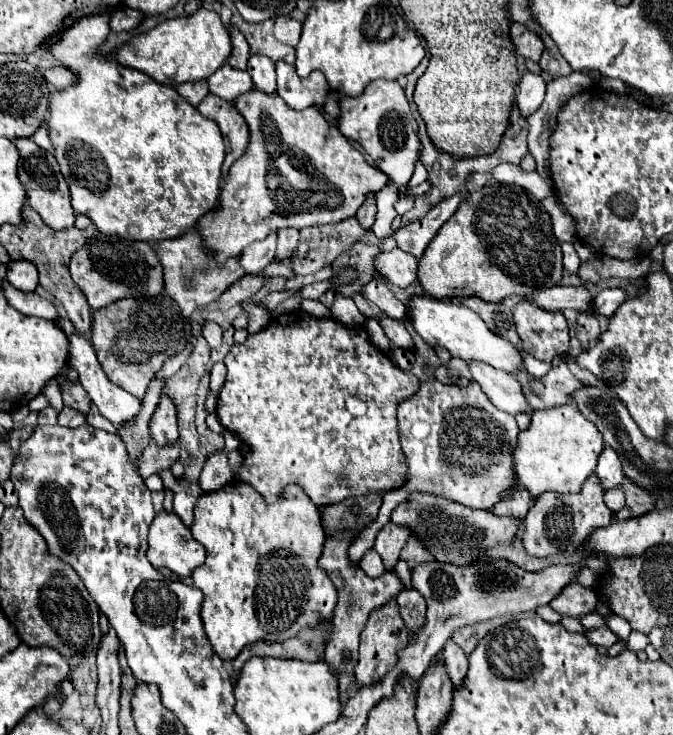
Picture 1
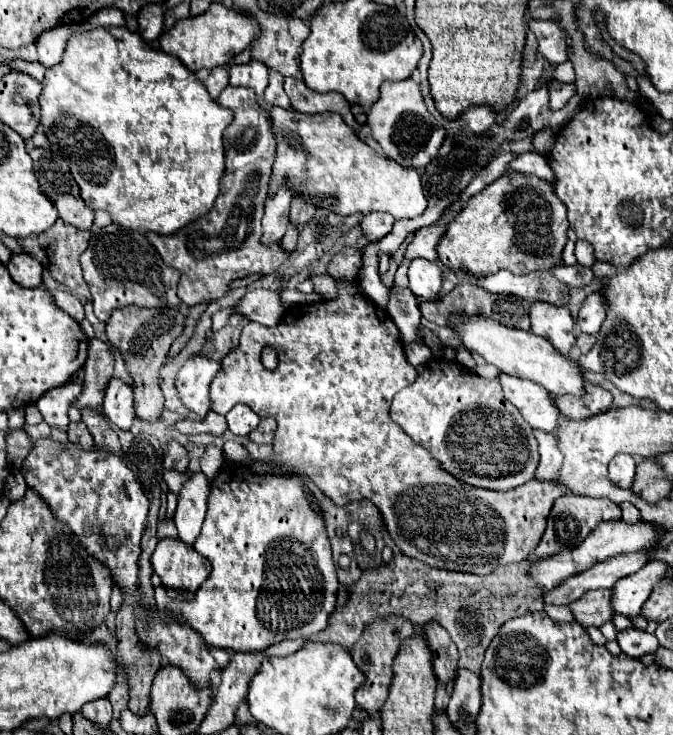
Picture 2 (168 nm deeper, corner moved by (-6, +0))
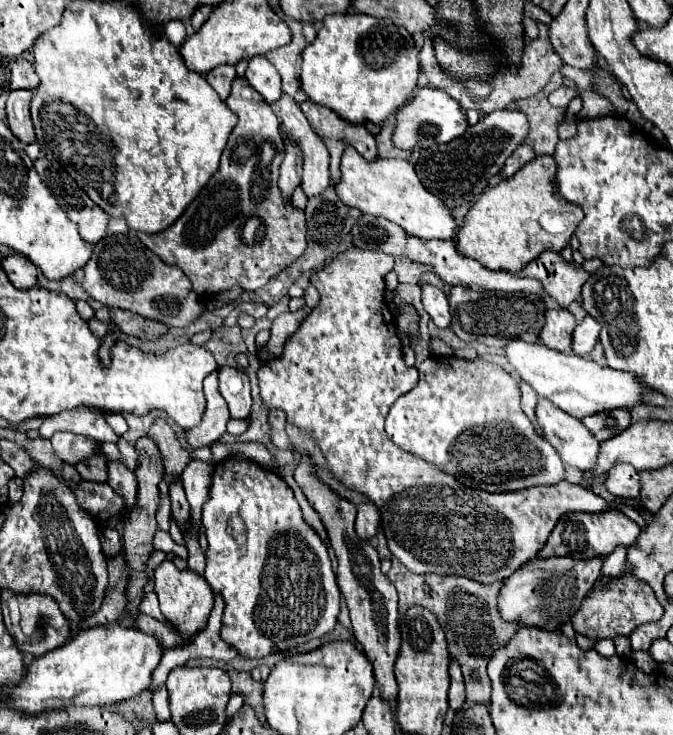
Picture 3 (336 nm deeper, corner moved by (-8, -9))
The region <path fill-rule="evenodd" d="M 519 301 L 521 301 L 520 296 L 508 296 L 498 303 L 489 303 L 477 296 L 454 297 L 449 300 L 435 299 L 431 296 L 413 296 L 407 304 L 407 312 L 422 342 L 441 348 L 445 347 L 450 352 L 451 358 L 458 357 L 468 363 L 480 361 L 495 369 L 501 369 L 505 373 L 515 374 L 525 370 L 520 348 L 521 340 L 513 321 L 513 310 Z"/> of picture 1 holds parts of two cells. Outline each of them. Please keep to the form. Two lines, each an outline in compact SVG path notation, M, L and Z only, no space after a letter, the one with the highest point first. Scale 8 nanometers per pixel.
M413 296L407 304L407 312L422 342L441 348L445 347L450 352L451 358L458 357L468 363L469 361L484 362L495 369L511 374L525 370L521 348L513 345L505 337L496 335L480 315L469 307L431 296Z
M477 296L454 297L449 302L469 307L478 313L489 328L499 337L505 337L513 345L521 346L520 336L515 329L513 310L521 301L520 296L508 296L498 303L483 301Z

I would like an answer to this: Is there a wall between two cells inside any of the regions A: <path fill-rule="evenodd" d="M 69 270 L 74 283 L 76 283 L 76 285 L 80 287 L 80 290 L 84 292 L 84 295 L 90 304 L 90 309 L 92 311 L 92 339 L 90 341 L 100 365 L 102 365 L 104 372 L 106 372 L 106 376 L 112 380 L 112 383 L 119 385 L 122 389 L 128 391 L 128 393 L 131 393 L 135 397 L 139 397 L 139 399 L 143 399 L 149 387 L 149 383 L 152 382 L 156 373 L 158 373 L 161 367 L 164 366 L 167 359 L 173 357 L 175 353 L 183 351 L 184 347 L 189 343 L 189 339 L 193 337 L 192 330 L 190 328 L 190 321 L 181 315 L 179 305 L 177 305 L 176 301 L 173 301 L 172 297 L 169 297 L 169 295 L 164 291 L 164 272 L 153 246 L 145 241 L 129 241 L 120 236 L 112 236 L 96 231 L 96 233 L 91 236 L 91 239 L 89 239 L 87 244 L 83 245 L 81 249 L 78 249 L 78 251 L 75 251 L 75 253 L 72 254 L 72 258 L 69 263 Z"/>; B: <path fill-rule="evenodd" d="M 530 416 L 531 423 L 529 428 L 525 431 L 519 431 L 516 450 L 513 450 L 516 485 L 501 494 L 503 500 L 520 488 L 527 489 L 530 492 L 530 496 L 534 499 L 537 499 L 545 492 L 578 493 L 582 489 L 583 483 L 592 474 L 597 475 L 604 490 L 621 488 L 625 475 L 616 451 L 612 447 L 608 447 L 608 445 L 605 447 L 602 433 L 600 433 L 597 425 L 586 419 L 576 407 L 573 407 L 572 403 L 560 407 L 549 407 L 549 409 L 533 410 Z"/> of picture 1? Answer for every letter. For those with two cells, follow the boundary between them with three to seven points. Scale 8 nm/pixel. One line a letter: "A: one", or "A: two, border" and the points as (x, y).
A: two, border (163, 292), (152, 296), (119, 298), (92, 312)
B: two, border (604, 445), (596, 460), (595, 473)

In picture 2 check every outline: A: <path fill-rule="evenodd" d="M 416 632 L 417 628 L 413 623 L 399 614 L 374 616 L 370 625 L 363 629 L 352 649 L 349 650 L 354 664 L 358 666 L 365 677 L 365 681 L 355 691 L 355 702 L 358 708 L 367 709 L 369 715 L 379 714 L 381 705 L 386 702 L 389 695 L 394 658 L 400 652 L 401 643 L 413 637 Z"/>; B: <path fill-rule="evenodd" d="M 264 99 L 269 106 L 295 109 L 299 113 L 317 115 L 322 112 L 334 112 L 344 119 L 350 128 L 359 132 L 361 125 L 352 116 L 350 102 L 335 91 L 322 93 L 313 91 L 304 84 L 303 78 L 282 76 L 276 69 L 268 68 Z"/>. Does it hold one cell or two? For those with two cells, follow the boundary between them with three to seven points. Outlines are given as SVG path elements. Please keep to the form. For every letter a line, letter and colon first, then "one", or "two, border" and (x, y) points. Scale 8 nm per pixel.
A: one
B: two, border (285, 76), (282, 86), (291, 107)

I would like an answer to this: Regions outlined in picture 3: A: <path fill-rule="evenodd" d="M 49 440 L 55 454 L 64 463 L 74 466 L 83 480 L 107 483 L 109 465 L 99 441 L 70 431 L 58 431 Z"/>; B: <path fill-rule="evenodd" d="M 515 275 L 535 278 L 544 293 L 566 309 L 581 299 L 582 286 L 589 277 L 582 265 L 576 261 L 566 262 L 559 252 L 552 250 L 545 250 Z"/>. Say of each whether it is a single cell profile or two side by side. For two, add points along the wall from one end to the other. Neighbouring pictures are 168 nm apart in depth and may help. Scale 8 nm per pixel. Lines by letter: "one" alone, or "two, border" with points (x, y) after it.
A: two, border (101, 453), (84, 458), (74, 466)
B: one

